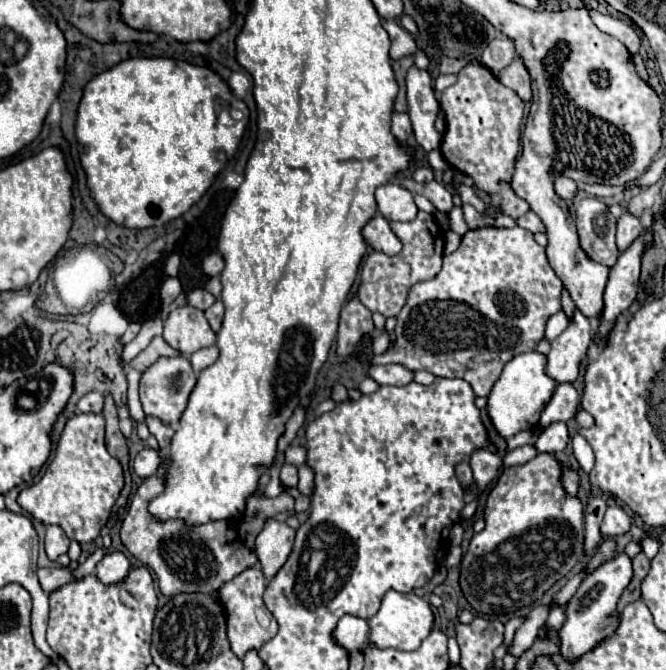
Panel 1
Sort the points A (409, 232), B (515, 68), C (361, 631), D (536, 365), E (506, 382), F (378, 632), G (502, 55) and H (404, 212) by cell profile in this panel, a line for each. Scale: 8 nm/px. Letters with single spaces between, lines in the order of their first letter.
A
B
C
D E
F
G
H

